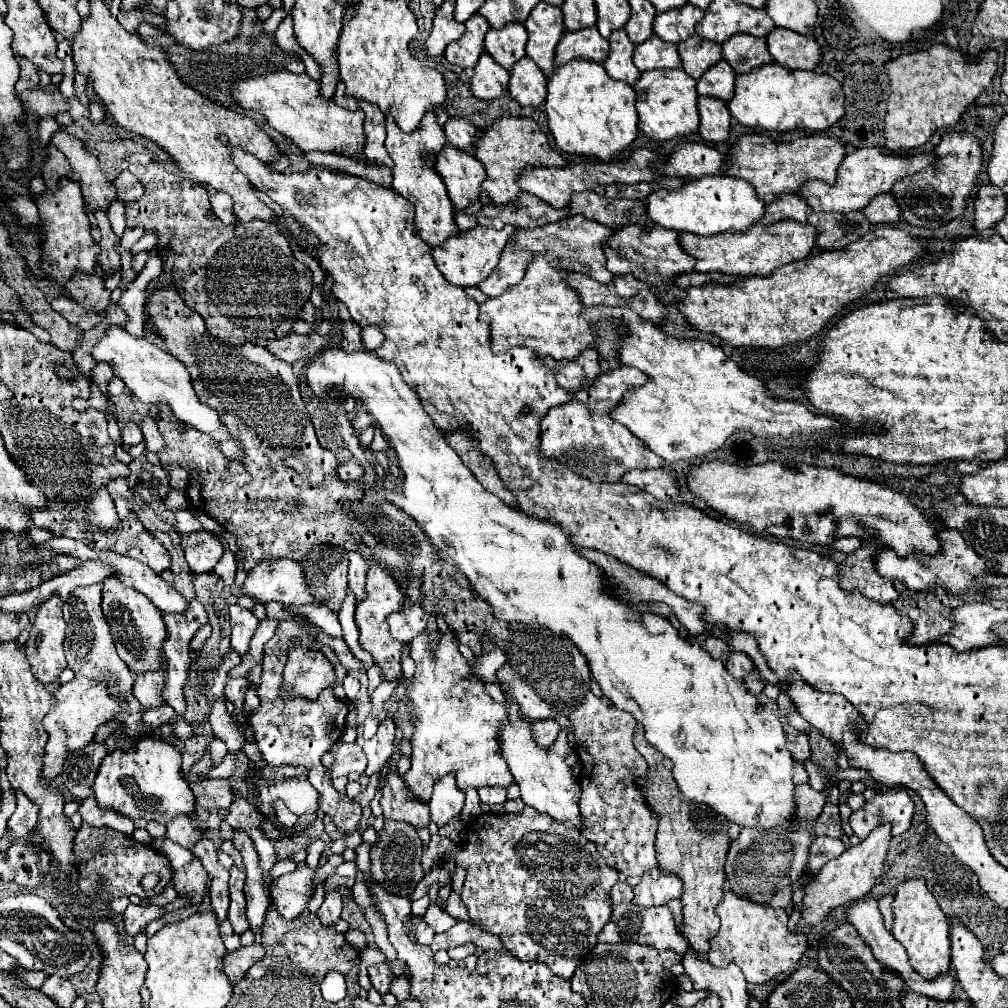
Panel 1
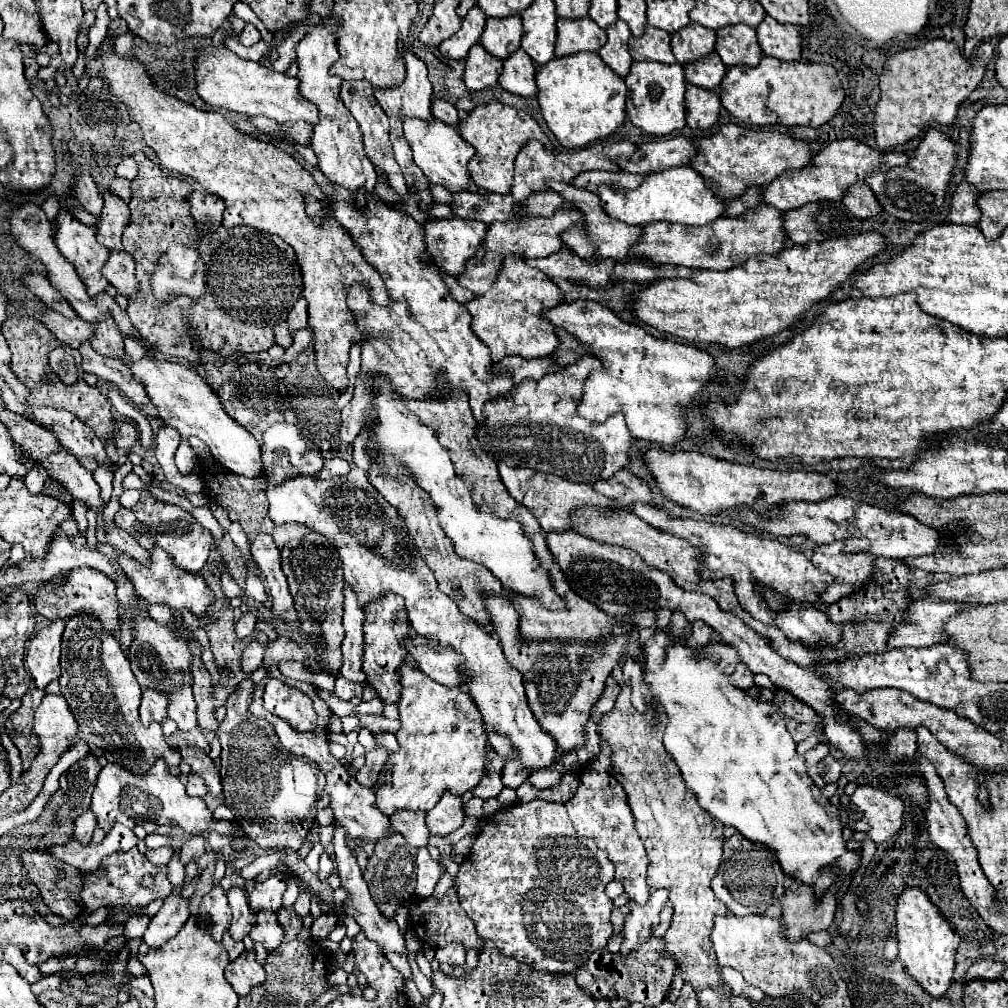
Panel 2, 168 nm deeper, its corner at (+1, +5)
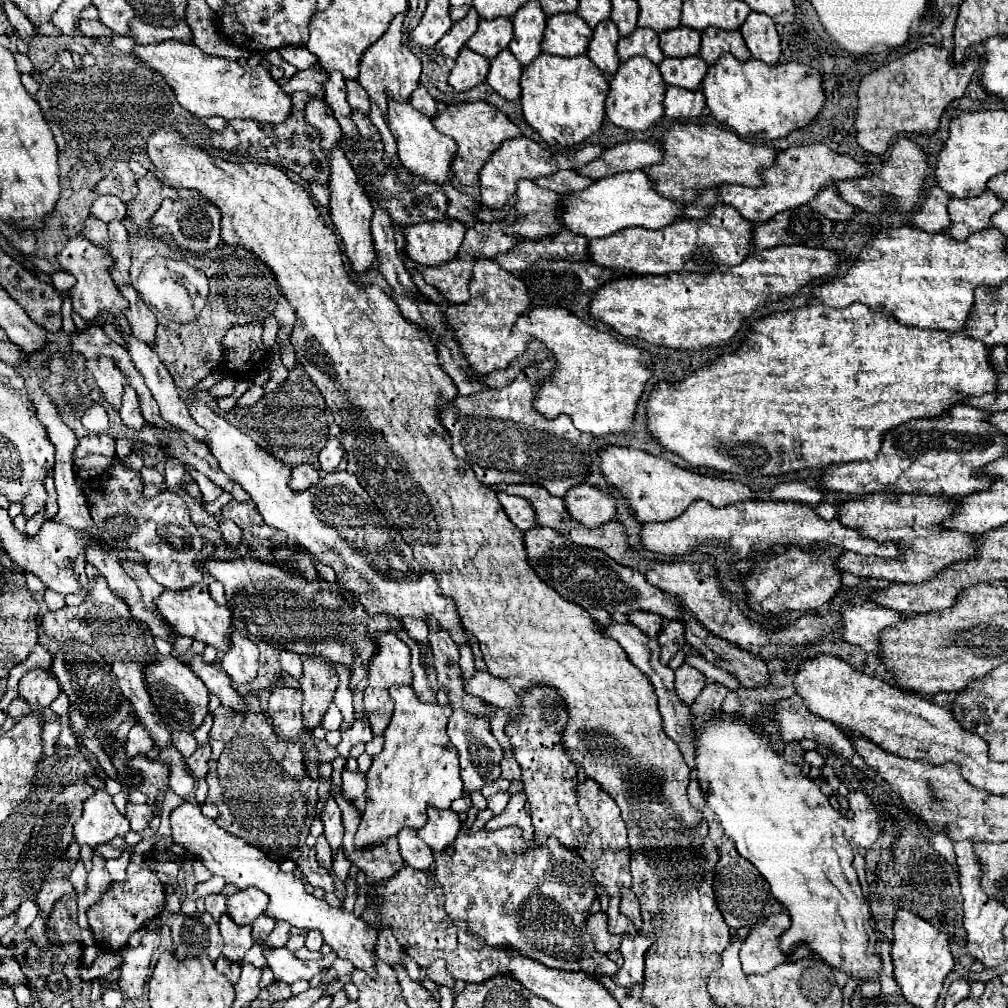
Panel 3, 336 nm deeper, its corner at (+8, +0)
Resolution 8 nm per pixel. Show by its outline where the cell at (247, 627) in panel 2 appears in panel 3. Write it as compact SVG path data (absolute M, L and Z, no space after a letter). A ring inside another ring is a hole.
M239 630L231 636L231 652L221 660L221 668L229 674L235 684L247 684L257 678L259 650L257 644L245 638Z

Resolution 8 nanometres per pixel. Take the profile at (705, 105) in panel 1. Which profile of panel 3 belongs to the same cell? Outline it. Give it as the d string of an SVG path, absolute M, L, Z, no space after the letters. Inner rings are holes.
M667 86L663 106L665 106L665 116L669 120L689 120L701 116L705 108L705 96L701 90Z

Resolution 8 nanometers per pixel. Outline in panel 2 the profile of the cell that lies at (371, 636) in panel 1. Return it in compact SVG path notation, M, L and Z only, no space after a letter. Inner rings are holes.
M388 591L382 599L374 599L374 603L368 603L364 607L364 613L366 613L366 621L364 621L364 645L362 645L364 667L362 669L384 701L398 701L402 689L398 683L398 671L406 659L406 649L400 645L400 641L408 637L406 607L402 607L400 595Z

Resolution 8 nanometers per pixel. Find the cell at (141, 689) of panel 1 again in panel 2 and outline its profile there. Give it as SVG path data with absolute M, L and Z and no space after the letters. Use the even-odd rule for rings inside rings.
M142 691L142 703L140 703L140 717L142 723L150 725L152 721L164 721L166 719L166 707L168 707L168 697L160 691Z

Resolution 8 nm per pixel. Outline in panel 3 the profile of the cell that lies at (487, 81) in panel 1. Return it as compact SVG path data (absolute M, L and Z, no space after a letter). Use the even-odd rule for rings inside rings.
M467 46L459 52L455 66L451 68L449 74L449 84L459 90L465 92L481 82L485 82L489 72L489 60L483 58L481 54L475 54L473 50L469 50Z

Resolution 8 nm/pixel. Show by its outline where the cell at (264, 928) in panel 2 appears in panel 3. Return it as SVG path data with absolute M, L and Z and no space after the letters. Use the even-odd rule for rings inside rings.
M279 948L279 950L265 950L263 952L269 968L275 974L275 980L279 982L287 982L293 984L297 980L307 980L311 982L315 978L315 974L331 968L333 960L337 958L337 954L331 951L325 958L321 960L297 960L287 948Z

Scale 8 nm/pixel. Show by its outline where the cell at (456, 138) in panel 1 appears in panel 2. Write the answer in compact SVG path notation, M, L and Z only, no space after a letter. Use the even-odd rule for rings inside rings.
M434 99L432 101L432 113L438 121L446 123L446 125L452 125L452 127L458 127L462 123L458 111L448 103L448 101L442 101L442 99Z

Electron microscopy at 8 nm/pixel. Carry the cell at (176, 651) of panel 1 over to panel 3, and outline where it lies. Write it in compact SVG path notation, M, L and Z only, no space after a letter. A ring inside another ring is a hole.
M173 732L171 742L181 752L183 758L189 758L197 750L197 742L195 742L193 734L187 734L187 732Z

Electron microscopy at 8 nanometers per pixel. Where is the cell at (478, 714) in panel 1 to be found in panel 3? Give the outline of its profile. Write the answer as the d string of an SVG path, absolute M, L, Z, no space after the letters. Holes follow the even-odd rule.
M391 686L389 694L395 702L395 712L393 712L389 728L383 734L385 746L381 754L373 758L373 764L365 776L367 806L365 806L365 812L361 814L361 824L355 834L355 842L353 842L357 850L385 844L391 836L397 836L403 828L411 828L411 830L423 828L427 806L445 810L451 806L455 798L463 796L463 782L459 776L459 754L455 746L449 742L449 736L445 730L447 720L451 716L451 708L441 706L441 704L423 704L415 696L411 686Z

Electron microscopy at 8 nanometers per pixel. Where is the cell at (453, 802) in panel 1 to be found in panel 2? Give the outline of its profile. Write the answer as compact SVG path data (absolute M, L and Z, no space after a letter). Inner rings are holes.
M446 791L440 797L440 801L436 803L436 807L426 813L426 825L428 825L430 833L434 833L434 835L444 837L444 835L456 831L458 827L462 827L462 823L464 823L462 797L450 793L450 791Z

